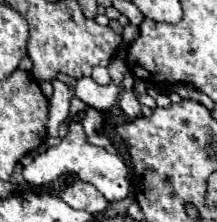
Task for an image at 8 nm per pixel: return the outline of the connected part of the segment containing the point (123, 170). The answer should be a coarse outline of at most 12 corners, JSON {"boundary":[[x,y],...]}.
{"boundary":[[80,123],[34,157],[22,177],[46,185],[70,173],[106,201],[130,195],[128,167],[86,143]]}

